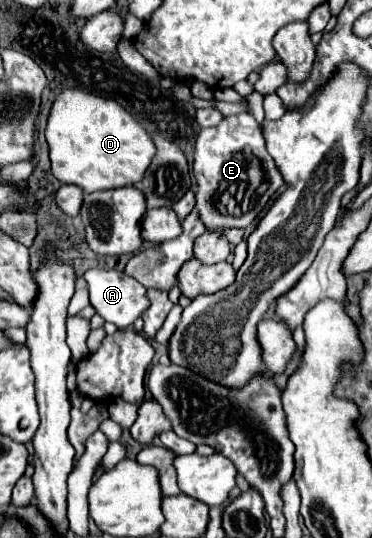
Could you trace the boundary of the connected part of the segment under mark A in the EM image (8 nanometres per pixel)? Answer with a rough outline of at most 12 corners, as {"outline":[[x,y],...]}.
{"outline":[[117,270],[83,274],[95,312],[129,328],[147,290]]}

